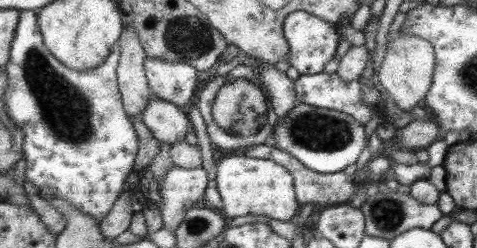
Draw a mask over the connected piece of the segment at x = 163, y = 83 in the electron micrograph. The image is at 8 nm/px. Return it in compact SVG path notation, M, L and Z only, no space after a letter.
M145 58L144 71L148 86L156 97L183 109L190 105L199 82L199 71L194 66Z

